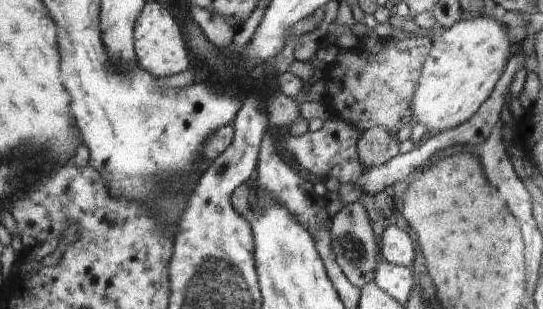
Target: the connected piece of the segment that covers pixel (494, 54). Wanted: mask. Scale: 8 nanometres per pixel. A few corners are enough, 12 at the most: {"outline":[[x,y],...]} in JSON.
{"outline":[[493,16],[437,34],[412,103],[427,136],[476,114],[512,55]]}

